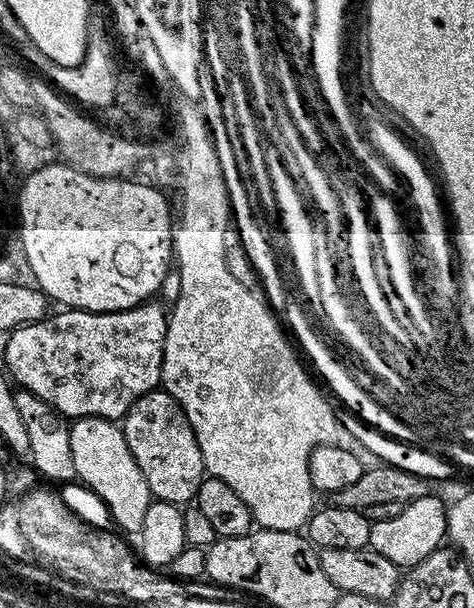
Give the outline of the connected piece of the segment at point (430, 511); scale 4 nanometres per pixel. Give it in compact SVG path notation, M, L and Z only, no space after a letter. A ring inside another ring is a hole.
M436 494L415 498L401 507L395 518L372 521L368 547L383 554L383 558L388 558L390 562L395 562L395 566L399 569L414 568L416 564L423 562L423 558L427 558L446 543L449 530L448 517L446 501L441 501Z

